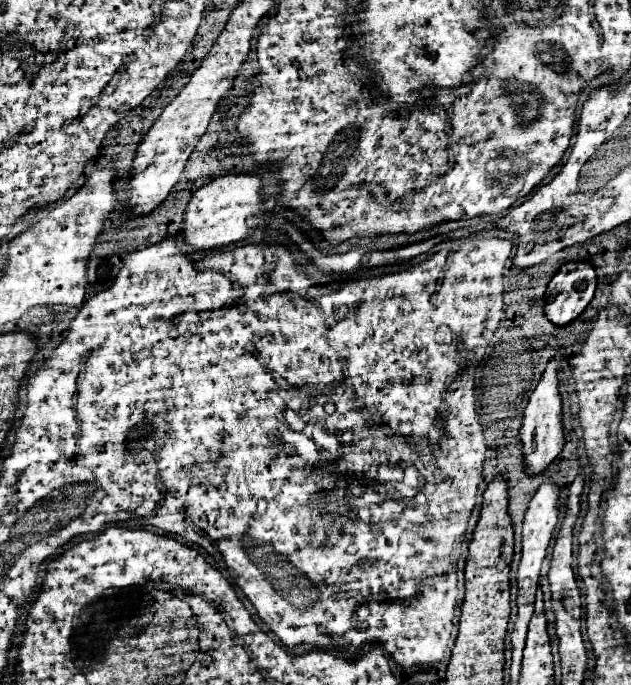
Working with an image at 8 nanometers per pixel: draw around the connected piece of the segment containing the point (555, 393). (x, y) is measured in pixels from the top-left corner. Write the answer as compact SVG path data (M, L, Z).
M556 350L556 356L548 362L538 386L534 388L530 402L524 410L524 422L520 428L522 438L522 450L528 466L528 474L542 472L560 452L564 446L564 428L562 428L562 398L560 398L560 386L558 386L558 366L564 362L564 350Z

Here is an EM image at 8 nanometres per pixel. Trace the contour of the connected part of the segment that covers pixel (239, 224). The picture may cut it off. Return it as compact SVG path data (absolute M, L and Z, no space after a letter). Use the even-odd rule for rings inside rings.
M240 172L240 174L224 174L214 178L212 182L198 188L188 204L184 216L184 240L196 248L216 248L222 244L232 244L244 238L250 238L250 228L264 224L264 216L260 210L264 206L262 198L262 178L258 174Z

